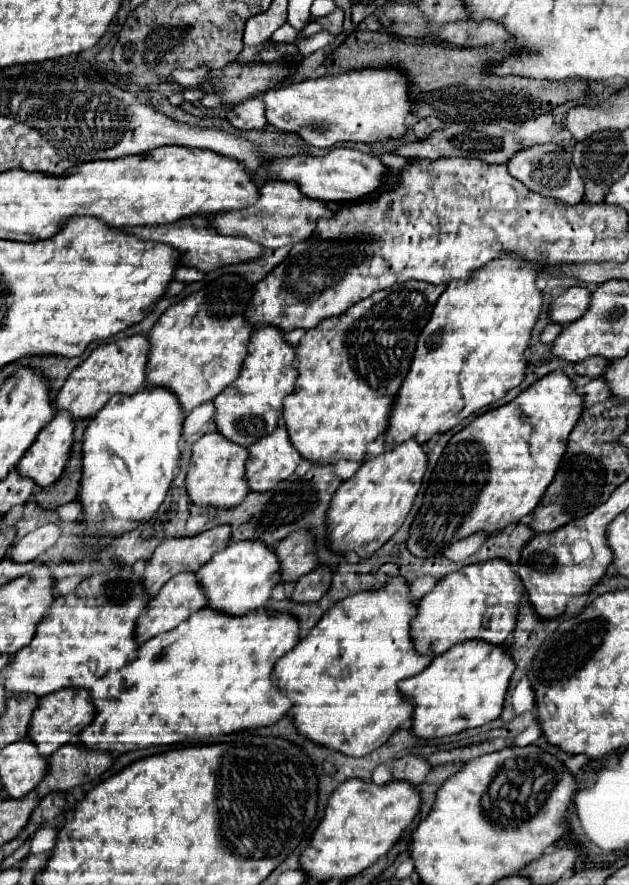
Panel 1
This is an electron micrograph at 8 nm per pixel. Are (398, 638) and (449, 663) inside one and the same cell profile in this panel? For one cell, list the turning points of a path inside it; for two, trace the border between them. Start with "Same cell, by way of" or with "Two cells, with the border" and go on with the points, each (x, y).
Two cells, with the border (412, 720), (413, 704), (409, 703), (400, 694), (397, 685), (403, 679), (414, 677), (423, 669), (426, 669), (429, 663), (431, 663), (432, 658)

